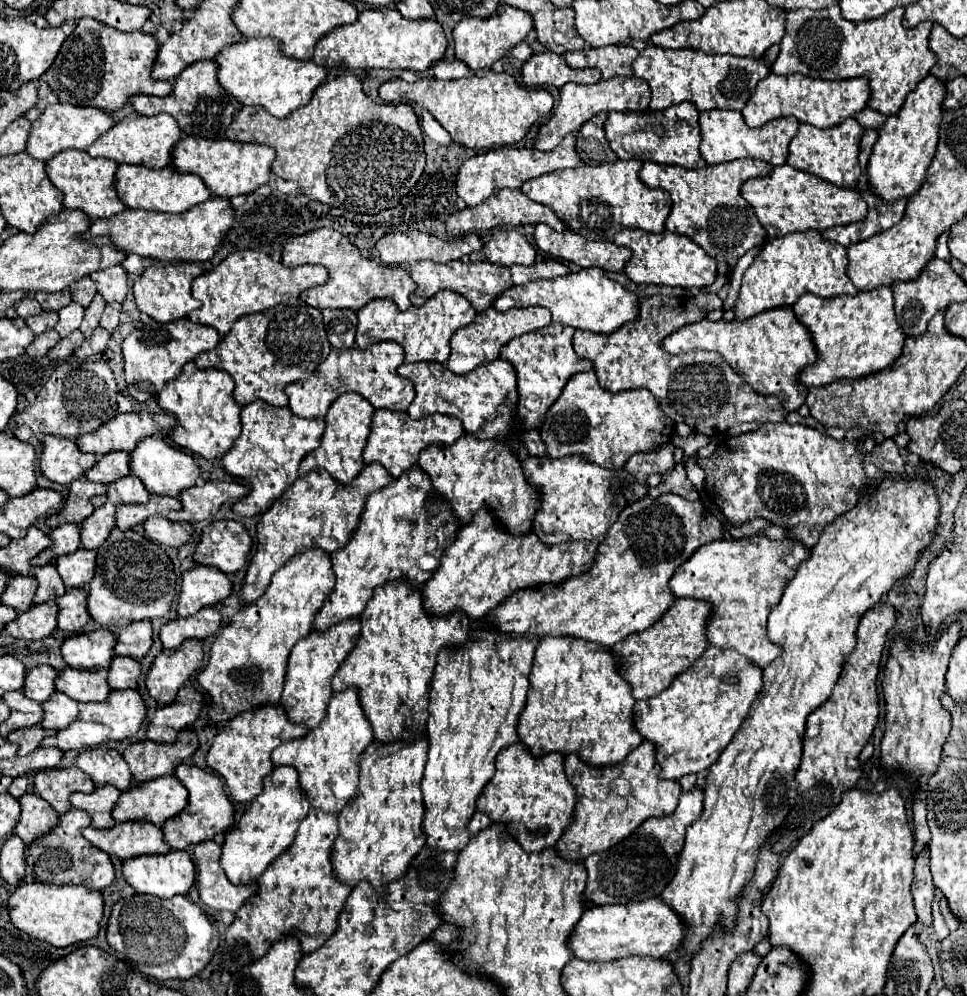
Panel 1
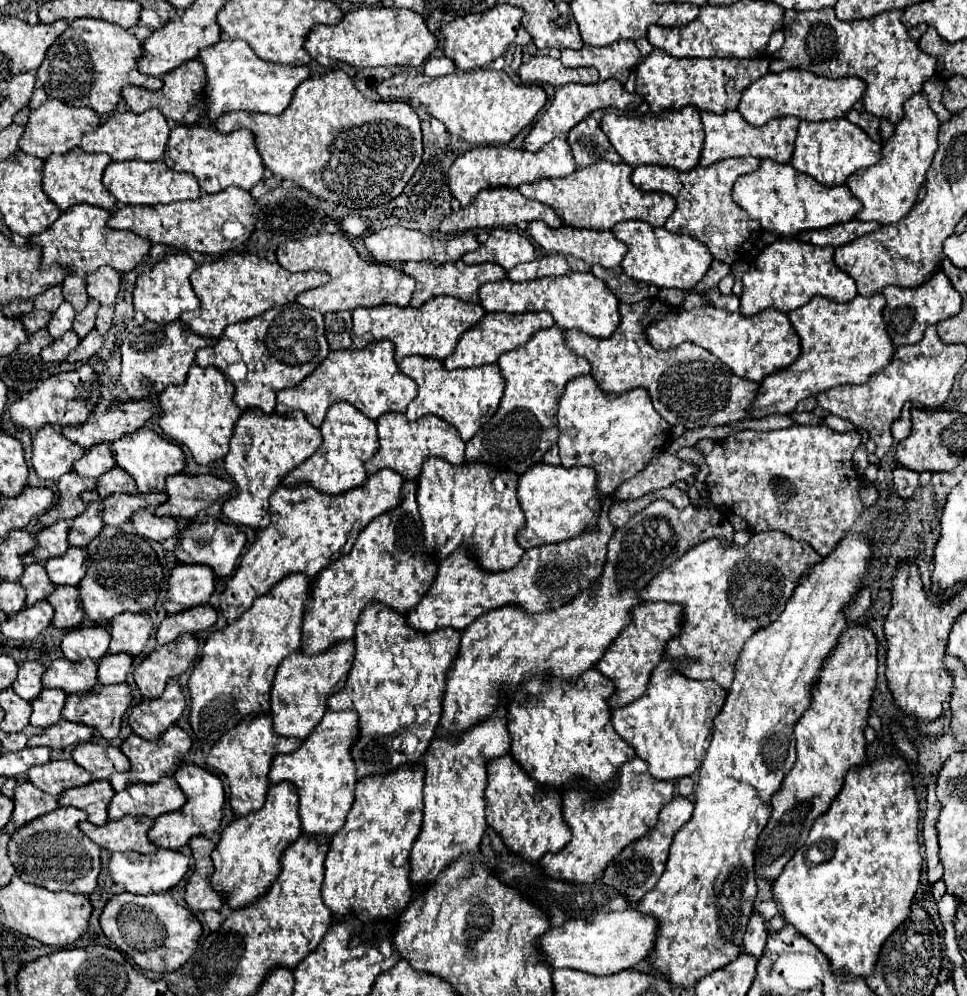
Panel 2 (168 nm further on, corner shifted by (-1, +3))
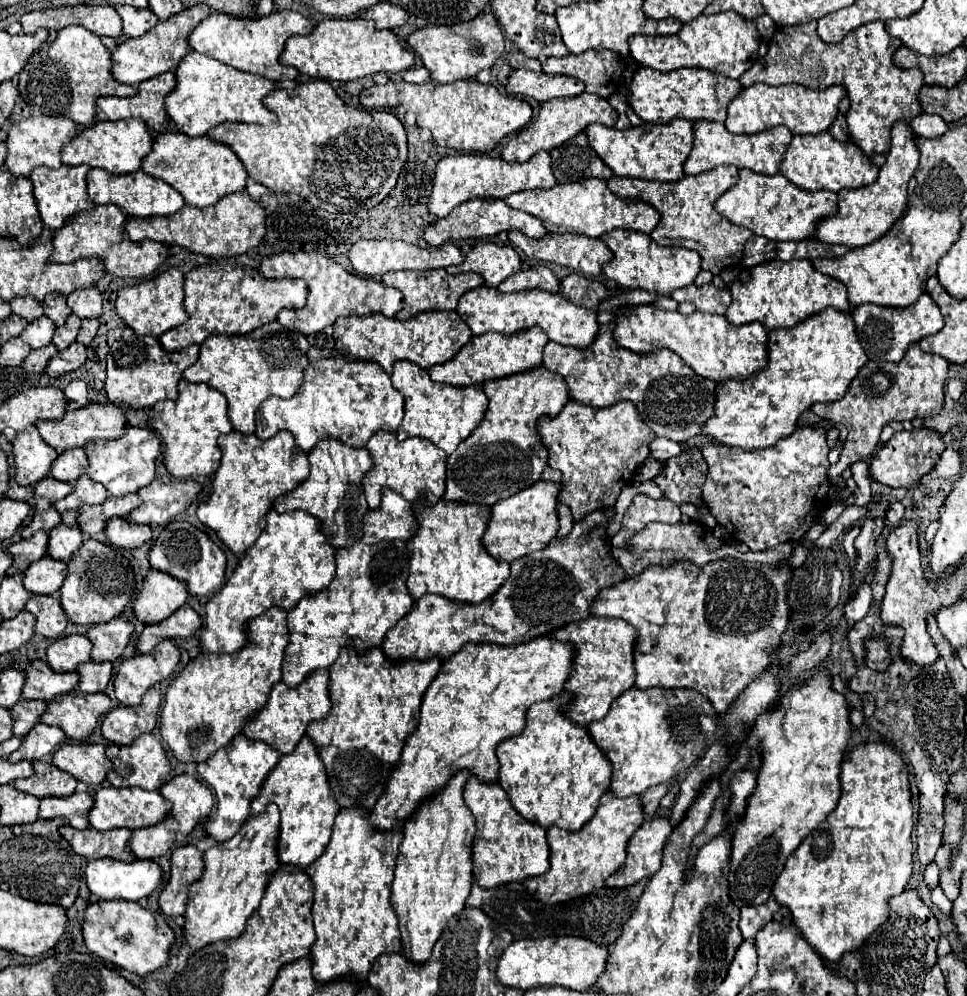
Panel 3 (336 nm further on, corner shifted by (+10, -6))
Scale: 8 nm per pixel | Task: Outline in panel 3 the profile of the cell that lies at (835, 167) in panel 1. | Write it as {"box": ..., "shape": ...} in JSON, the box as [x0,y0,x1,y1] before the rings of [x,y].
{"box":[781,132,879,192],"shape":[[[829,132],[793,136],[781,164],[781,174],[807,192],[815,192],[815,190],[839,192],[841,188],[859,188],[875,182],[877,172],[879,168],[871,164],[871,160],[865,156],[865,152],[861,152],[861,148],[857,148],[851,142],[841,144],[839,140],[833,140]]]}

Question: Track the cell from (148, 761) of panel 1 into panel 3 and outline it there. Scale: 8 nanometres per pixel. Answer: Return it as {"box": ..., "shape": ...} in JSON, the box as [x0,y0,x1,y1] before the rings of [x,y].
{"box":[107,734,169,790],"shape":[[[141,734],[133,744],[109,744],[107,758],[113,764],[115,786],[139,786],[143,790],[159,790],[169,774],[167,752],[159,738]]]}

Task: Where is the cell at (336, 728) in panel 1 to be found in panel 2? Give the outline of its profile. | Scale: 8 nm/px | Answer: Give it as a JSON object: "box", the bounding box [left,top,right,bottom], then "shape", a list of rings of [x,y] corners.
{"box":[270,711,356,837],"shape":[[[326,711],[320,725],[308,735],[308,739],[302,743],[300,749],[296,749],[294,753],[276,755],[276,759],[272,761],[270,783],[288,781],[296,787],[296,793],[300,799],[298,817],[300,817],[300,823],[302,823],[300,827],[304,835],[332,837],[344,825],[344,819],[352,807],[354,785],[356,785],[356,767],[352,763],[352,757],[348,755],[348,747],[352,747],[352,739],[356,739],[356,713],[354,711]]]}

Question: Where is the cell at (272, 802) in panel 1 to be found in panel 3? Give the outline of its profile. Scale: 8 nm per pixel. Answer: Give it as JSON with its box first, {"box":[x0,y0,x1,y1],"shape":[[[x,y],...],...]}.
{"box":[185,804,281,952],"shape":[[[269,804],[261,816],[249,816],[241,830],[225,840],[215,842],[205,854],[203,876],[191,884],[185,912],[185,940],[193,952],[217,940],[237,938],[245,932],[245,922],[265,894],[273,872],[281,866],[277,860],[277,828],[279,812]]]}

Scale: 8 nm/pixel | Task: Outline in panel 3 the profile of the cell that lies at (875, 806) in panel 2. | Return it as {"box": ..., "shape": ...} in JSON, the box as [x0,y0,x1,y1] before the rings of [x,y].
{"box":[773,744,913,962],"shape":[[[885,744],[857,746],[845,758],[839,780],[841,798],[837,808],[789,856],[773,886],[773,896],[781,906],[789,908],[793,926],[829,962],[839,962],[845,952],[855,952],[889,918],[889,898],[905,892],[913,874],[913,804],[909,768],[901,756]]]}

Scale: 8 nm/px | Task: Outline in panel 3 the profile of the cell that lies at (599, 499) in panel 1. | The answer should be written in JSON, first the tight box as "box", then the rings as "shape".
{"box":[483,480,561,562],"shape":[[[539,480],[533,486],[493,504],[491,522],[483,538],[483,544],[489,550],[489,554],[497,560],[513,562],[521,556],[527,556],[531,552],[545,548],[557,536],[557,528],[559,528],[557,496],[559,492],[561,492],[561,484]]]}

